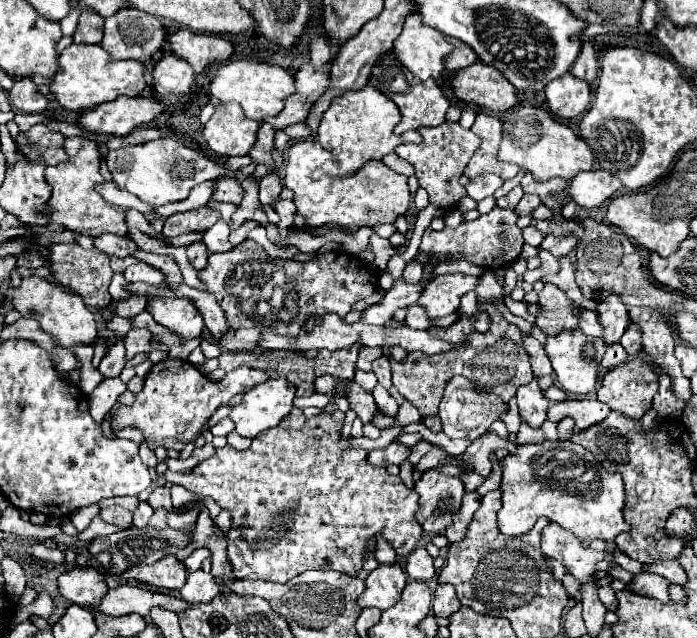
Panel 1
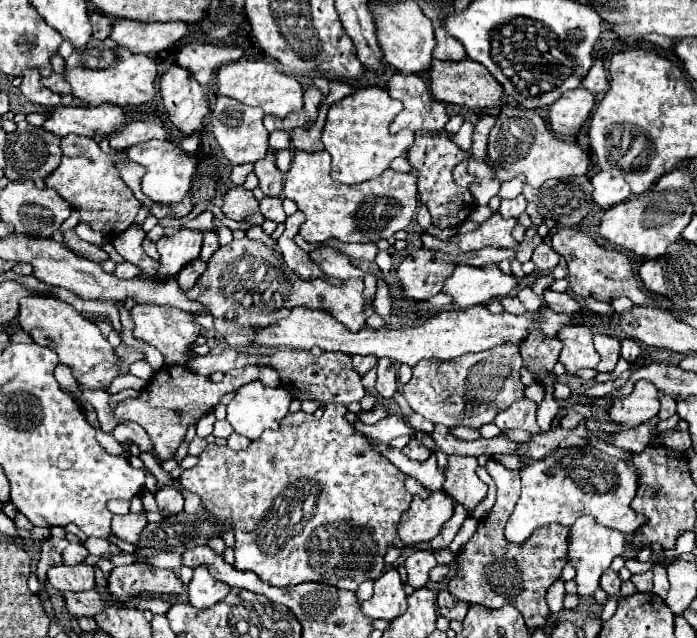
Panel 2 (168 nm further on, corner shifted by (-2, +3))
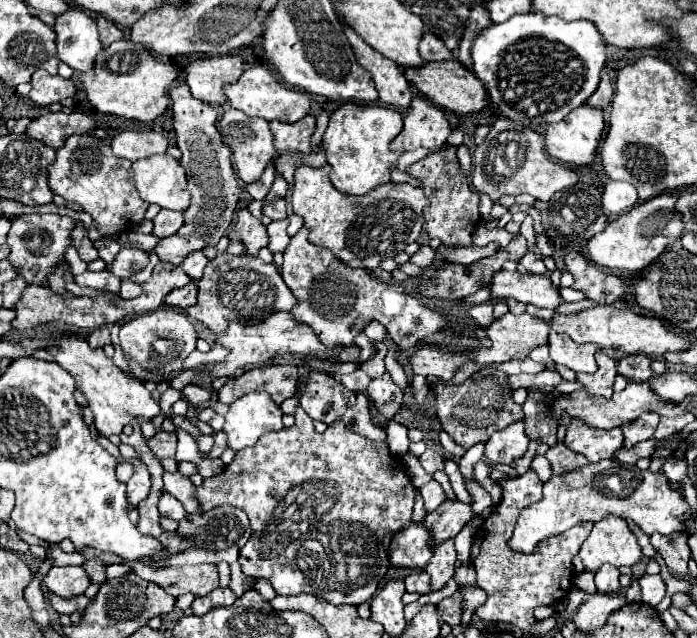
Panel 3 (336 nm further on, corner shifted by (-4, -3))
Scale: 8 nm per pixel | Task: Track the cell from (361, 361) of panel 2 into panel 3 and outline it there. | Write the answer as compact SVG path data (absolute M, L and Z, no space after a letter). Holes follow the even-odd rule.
M357 369L357 371L353 371L353 373L341 377L341 383L343 383L347 389L351 389L351 391L359 391L359 393L365 393L369 381L371 381L371 377L369 377L367 373L363 373L361 369Z

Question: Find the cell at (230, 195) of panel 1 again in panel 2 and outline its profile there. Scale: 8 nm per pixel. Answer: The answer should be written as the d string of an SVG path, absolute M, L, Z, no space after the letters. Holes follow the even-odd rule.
M233 187L223 197L223 213L225 217L233 221L247 221L251 225L263 225L263 215L259 211L259 203L255 201L251 191L245 191L243 187Z

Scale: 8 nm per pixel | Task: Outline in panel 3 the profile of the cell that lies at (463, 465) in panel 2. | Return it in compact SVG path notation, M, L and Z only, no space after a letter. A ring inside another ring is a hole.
M445 499L435 511L427 513L425 523L429 529L435 529L431 533L435 543L443 543L447 539L453 539L467 521L473 519L473 507L469 503L463 503L459 499Z

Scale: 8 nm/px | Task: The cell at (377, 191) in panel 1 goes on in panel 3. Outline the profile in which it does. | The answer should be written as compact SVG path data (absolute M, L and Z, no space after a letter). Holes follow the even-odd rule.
M299 165L295 171L291 205L293 211L303 217L313 245L331 249L333 255L349 267L375 269L383 259L395 257L397 251L417 241L423 227L423 209L427 207L423 189L389 181L367 195L347 195L331 185L329 171L329 165L319 169Z

